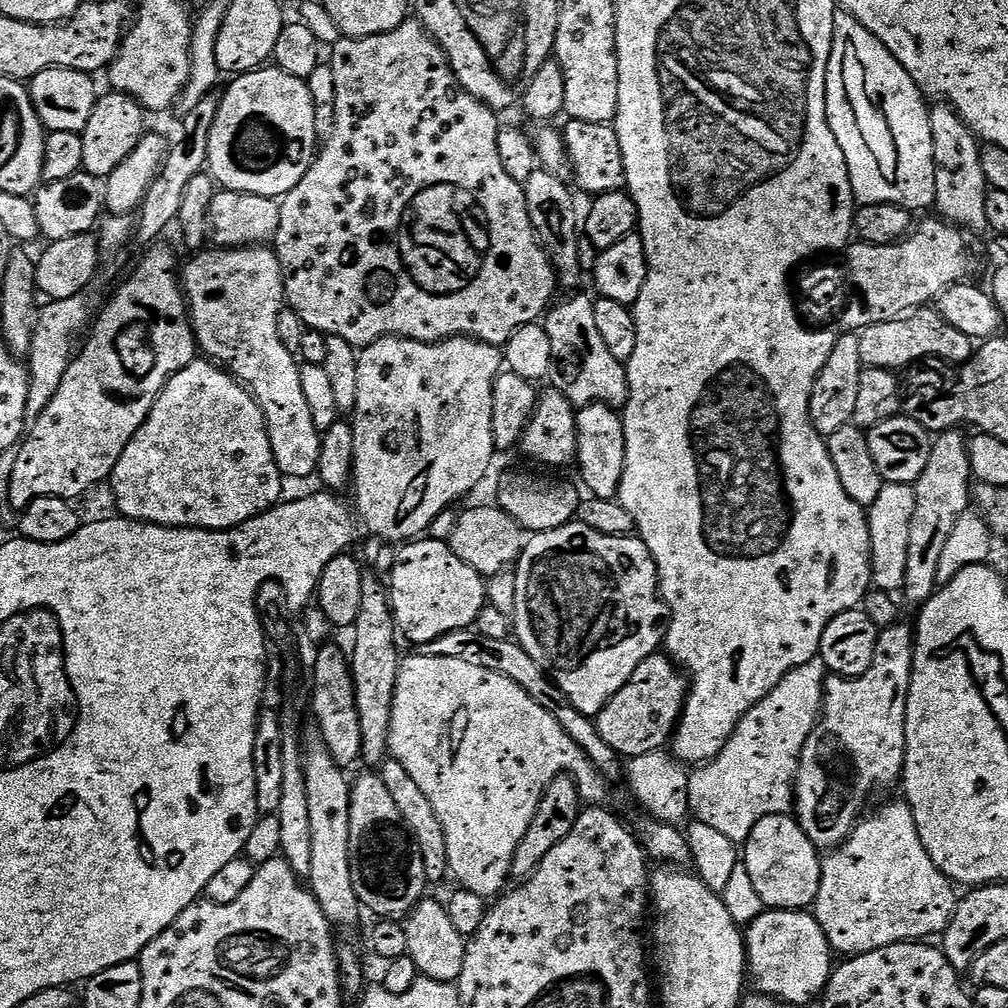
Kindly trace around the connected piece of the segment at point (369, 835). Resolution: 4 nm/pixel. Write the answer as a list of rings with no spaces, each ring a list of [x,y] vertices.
[[[372,770],[357,780],[353,779],[350,784],[350,874],[361,905],[367,911],[369,908],[376,918],[403,921],[411,916],[412,909],[426,896],[422,854],[416,849],[416,841],[400,819],[398,805],[389,793],[386,782],[382,782],[380,775]]]

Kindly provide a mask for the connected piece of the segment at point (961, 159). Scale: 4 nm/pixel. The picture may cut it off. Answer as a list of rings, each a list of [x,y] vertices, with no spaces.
[[[936,102],[931,105],[928,121],[930,122],[930,138],[934,142],[934,194],[937,212],[947,223],[969,233],[985,231],[988,228],[986,222],[986,194],[989,192],[986,174],[982,174],[982,162],[980,161],[981,141],[974,135],[973,129],[966,126],[966,122],[959,116],[947,102]]]

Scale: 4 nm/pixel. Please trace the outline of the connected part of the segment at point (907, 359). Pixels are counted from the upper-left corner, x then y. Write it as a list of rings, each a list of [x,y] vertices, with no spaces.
[[[925,306],[915,312],[890,322],[872,324],[859,333],[862,346],[862,362],[870,368],[891,368],[901,370],[915,360],[924,360],[927,356],[937,356],[940,360],[949,360],[952,366],[967,364],[972,358],[974,341],[962,330],[954,330],[950,322],[940,317],[935,307]]]

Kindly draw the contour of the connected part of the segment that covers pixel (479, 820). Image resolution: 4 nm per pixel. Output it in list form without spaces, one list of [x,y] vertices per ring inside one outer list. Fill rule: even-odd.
[[[413,654],[413,656],[405,655],[401,659],[398,682],[394,690],[394,706],[390,714],[388,750],[391,759],[402,762],[402,767],[408,771],[410,778],[414,778],[414,782],[418,782],[422,794],[426,794],[430,806],[434,806],[434,814],[438,814],[438,822],[442,822],[442,834],[446,834],[448,871],[453,877],[456,875],[455,883],[459,887],[485,898],[499,897],[505,891],[504,883],[510,880],[512,859],[518,850],[518,842],[522,842],[526,830],[530,830],[530,822],[542,802],[542,794],[554,778],[565,774],[575,776],[576,784],[580,788],[580,799],[585,805],[603,805],[604,799],[608,796],[609,781],[592,765],[590,758],[586,758],[586,754],[580,749],[578,742],[574,742],[574,738],[570,738],[570,734],[566,734],[566,730],[562,730],[562,726],[558,726],[554,714],[546,714],[546,710],[542,710],[542,706],[538,706],[538,702],[534,702],[534,698],[530,698],[530,694],[526,694],[526,690],[522,690],[522,686],[510,682],[510,678],[502,678],[502,674],[494,674],[494,670],[482,670],[482,666],[470,665],[460,661],[459,658],[434,658]]]

